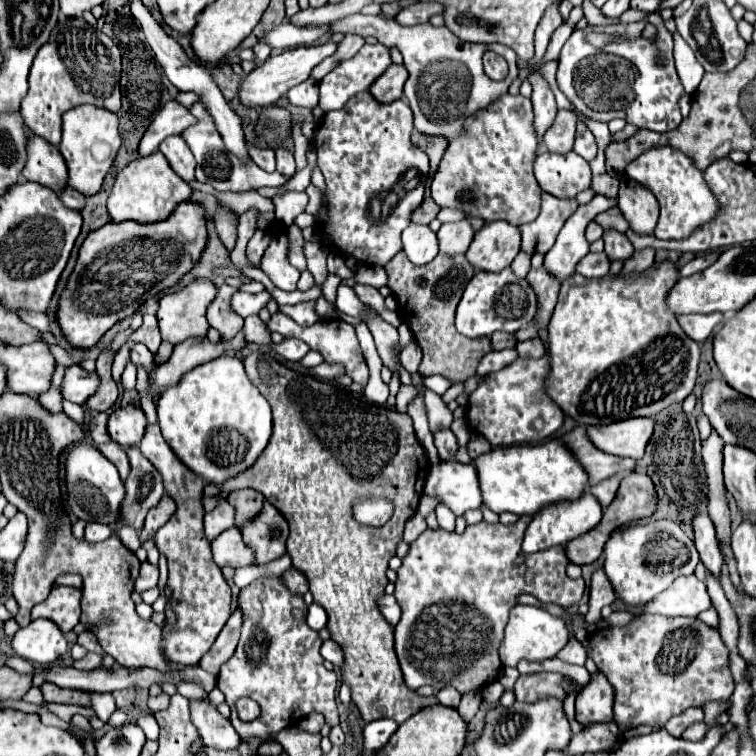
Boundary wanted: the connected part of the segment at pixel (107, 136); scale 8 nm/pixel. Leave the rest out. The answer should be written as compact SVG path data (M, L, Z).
M81 104L63 114L63 140L59 144L59 152L63 154L69 168L69 186L79 190L81 194L93 196L99 192L103 178L117 156L119 146L119 118L115 112L93 104Z

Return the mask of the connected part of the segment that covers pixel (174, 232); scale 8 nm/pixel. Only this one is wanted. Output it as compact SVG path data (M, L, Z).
M191 202L177 206L173 216L163 222L109 222L93 230L81 244L77 264L59 296L55 320L61 334L73 348L95 346L113 324L133 316L147 298L175 286L195 266L205 244L205 212Z

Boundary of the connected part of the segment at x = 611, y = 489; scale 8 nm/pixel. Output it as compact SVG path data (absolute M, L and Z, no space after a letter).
M613 476L613 478L607 478L607 480L599 482L597 486L591 486L589 490L593 490L593 496L601 502L603 508L607 508L611 504L611 500L615 498L615 492L619 488L619 482L621 482L621 478L619 476Z

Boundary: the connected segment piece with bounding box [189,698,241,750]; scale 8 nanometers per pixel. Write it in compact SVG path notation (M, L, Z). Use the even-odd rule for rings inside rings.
M209 698L191 702L191 720L197 726L201 740L205 746L217 750L231 750L239 746L239 734L233 730L229 718L221 716L217 706L211 704Z

